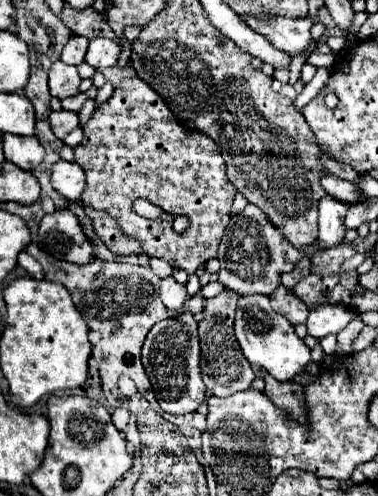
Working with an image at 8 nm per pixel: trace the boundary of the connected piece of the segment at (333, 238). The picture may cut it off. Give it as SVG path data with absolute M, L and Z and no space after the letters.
M324 197L318 205L318 243L320 249L332 249L336 245L340 245L344 241L344 215L348 211L348 205L332 199L332 197Z

